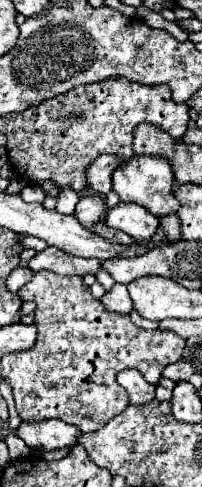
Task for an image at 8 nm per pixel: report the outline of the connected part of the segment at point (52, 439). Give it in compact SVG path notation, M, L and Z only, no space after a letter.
M35 421L35 423L21 423L17 429L17 435L31 447L39 451L53 451L53 449L71 449L77 445L77 439L81 437L81 429L59 421Z

